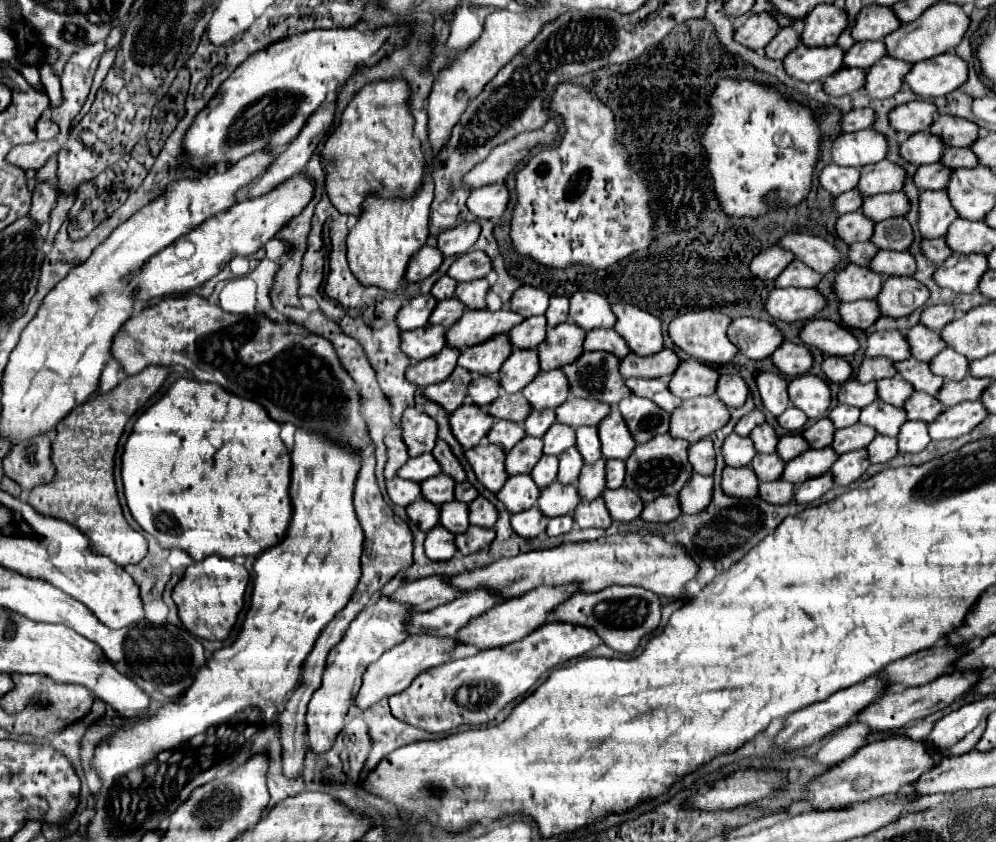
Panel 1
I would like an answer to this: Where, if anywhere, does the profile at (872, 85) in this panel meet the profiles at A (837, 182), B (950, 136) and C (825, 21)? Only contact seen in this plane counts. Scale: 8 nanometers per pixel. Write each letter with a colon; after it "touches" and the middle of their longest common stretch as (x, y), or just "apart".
A: apart
B: apart
C: apart

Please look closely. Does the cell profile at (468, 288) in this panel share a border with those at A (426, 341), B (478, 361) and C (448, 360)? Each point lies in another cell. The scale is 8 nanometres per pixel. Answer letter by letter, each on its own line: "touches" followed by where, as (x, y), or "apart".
A: apart
B: apart
C: apart

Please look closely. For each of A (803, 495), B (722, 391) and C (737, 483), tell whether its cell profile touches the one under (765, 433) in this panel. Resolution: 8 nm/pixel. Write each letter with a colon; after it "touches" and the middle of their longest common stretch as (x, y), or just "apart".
A: apart
B: apart
C: apart

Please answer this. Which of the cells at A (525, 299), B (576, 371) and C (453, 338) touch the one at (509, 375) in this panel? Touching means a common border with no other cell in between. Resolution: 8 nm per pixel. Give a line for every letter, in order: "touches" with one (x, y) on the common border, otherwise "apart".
A: apart
B: apart
C: apart

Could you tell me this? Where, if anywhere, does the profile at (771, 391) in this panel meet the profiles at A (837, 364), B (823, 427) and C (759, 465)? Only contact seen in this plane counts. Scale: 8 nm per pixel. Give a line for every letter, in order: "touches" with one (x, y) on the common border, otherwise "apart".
A: apart
B: apart
C: apart

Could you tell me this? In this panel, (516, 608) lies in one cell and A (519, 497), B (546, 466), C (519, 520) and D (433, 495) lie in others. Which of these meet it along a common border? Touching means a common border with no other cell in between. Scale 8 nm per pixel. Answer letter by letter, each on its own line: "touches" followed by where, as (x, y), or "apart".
A: apart
B: apart
C: apart
D: apart

